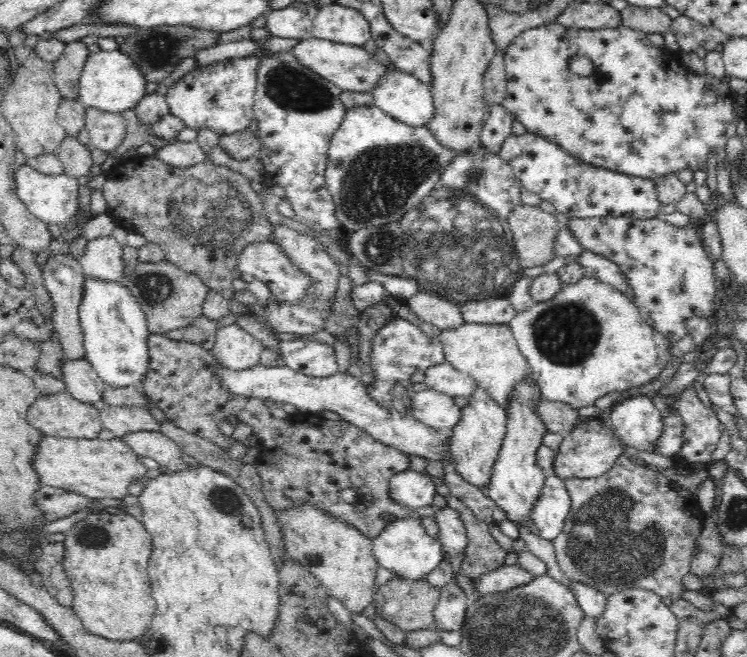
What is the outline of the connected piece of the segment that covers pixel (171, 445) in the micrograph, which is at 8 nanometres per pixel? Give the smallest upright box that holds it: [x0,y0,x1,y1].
[120,430,182,466]

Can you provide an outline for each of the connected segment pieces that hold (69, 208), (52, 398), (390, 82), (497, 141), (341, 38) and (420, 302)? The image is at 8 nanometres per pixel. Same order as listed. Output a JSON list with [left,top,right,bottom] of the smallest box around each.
[[14,162,78,224],[28,392,102,440],[372,62,434,126],[480,104,514,152],[310,2,372,46],[406,292,468,330]]

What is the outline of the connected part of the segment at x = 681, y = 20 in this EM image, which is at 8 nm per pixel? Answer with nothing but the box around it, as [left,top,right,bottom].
[672,16,730,54]

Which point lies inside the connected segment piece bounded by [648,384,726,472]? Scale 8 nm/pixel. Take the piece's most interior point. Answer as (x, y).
(702, 428)

